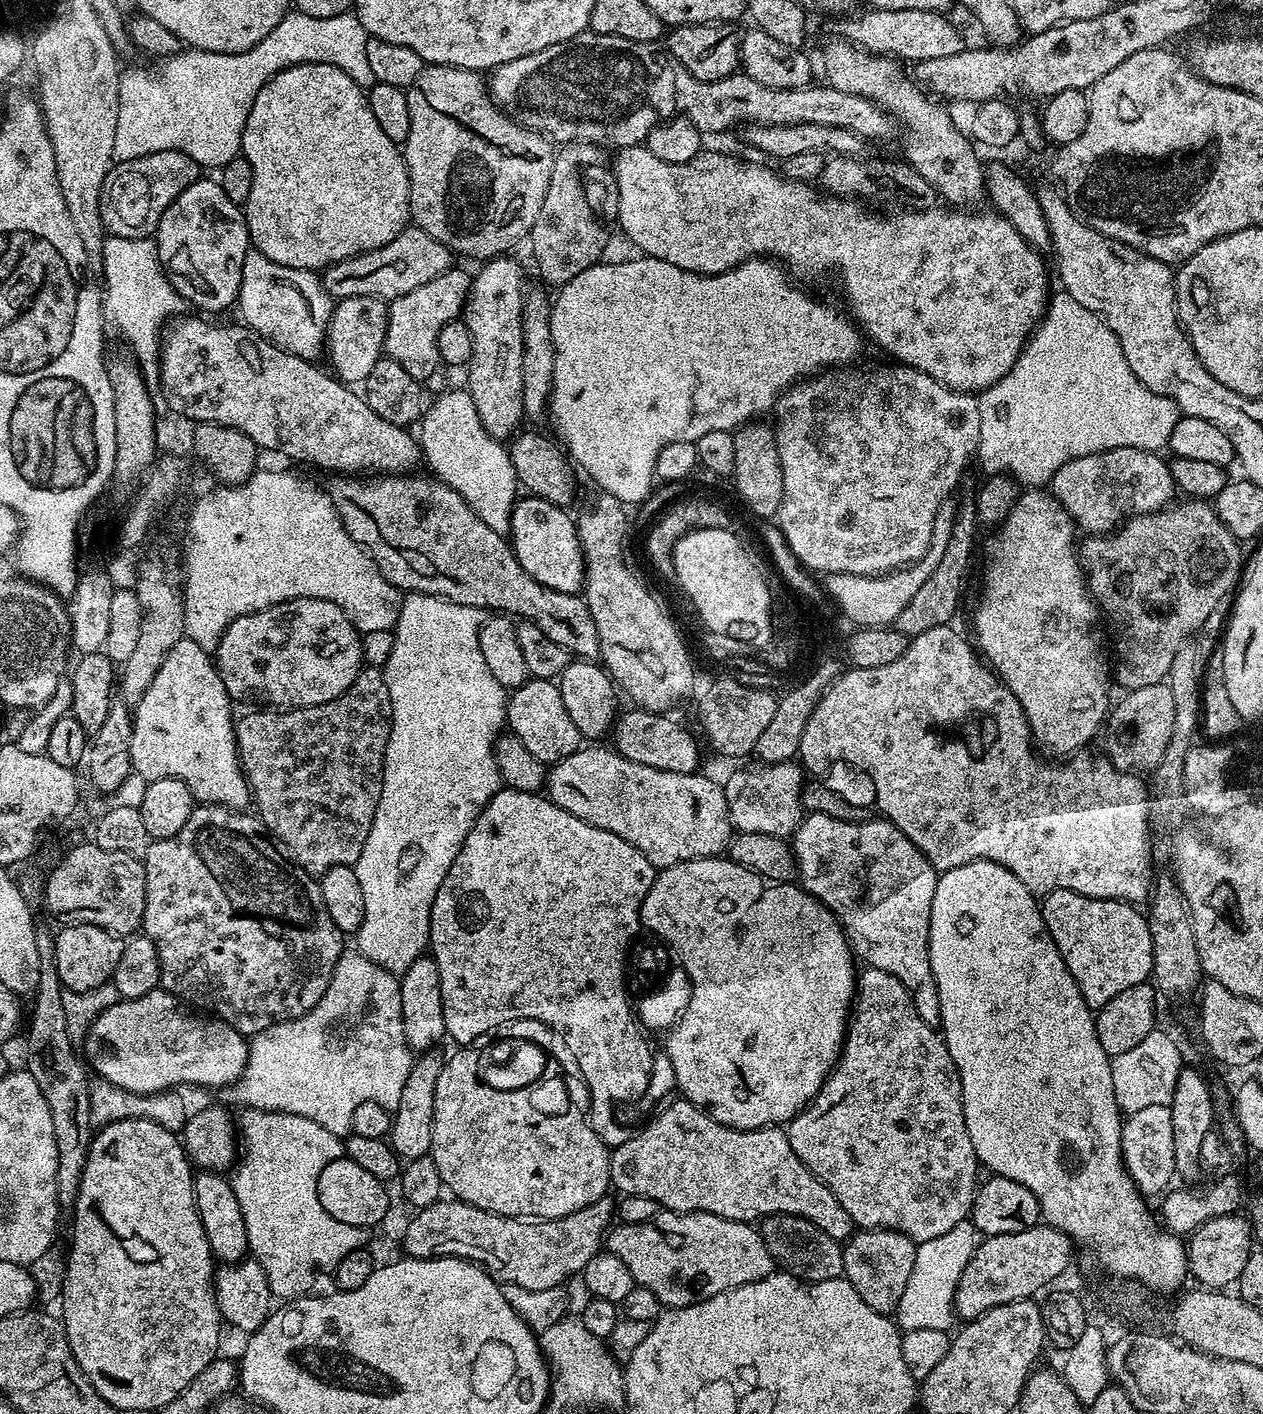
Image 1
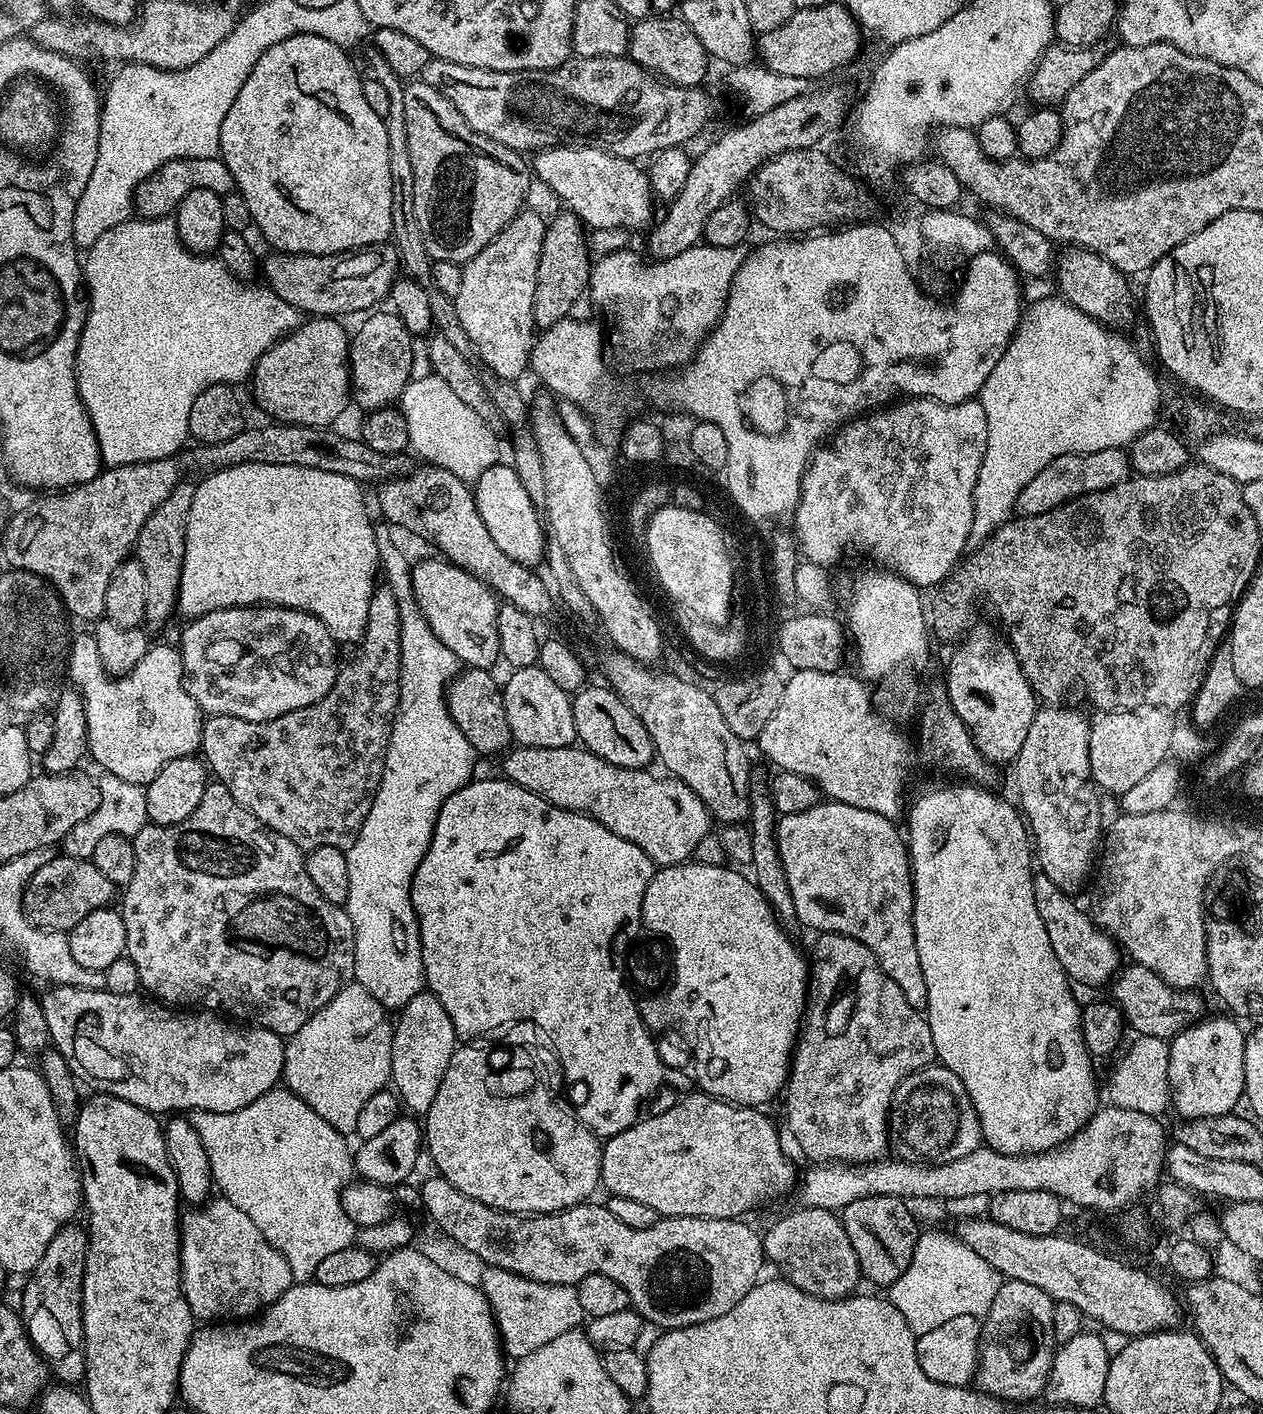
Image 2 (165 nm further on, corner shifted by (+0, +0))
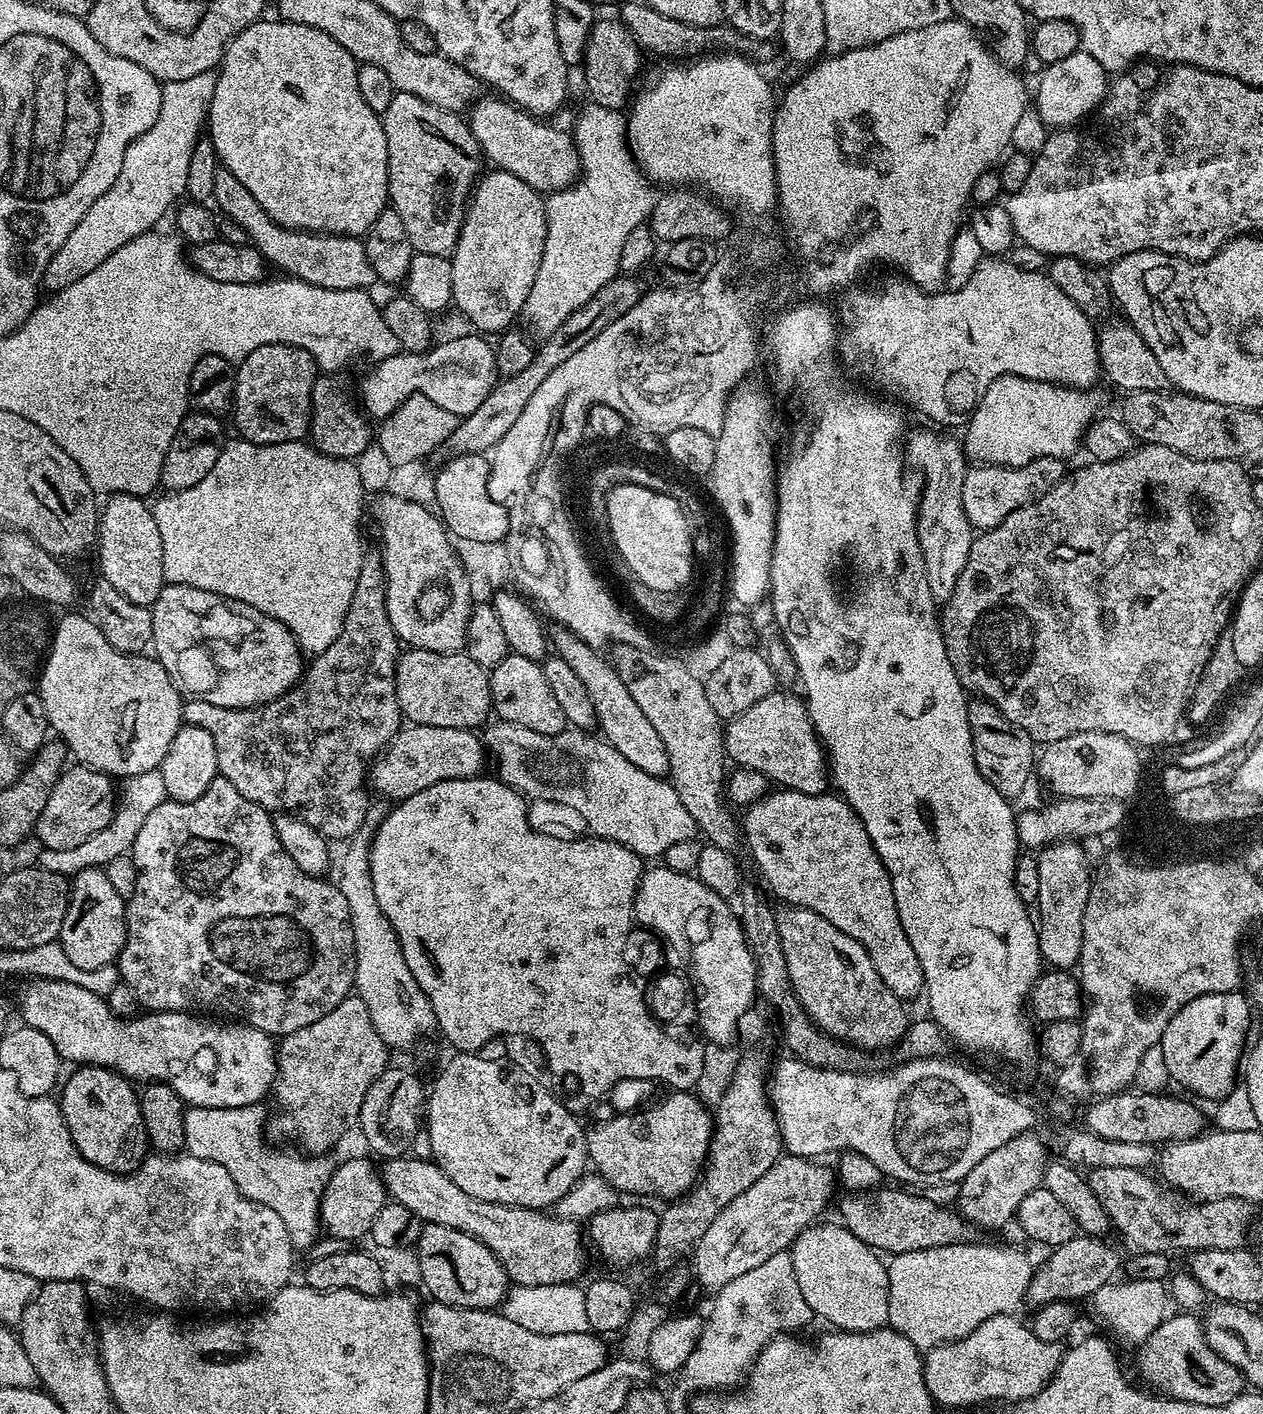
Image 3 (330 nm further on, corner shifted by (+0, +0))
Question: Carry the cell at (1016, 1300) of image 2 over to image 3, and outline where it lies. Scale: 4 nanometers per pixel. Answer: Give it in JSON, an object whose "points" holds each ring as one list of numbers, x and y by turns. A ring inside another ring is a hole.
{"points":[[1078,1234,1074,1238,1070,1238,1070,1242,1055,1245,1052,1257,1045,1262,1044,1265,1037,1267,1032,1274,1032,1281,1028,1287,1027,1303,1032,1306,1039,1306,1046,1302,1054,1302,1055,1300,1071,1300,1079,1301,1079,1296,1091,1298,1095,1292,1102,1286,1113,1283,1117,1279,1118,1273,1122,1268,1122,1255,1112,1244,1107,1244,1107,1239,1090,1236,1087,1234]]}

